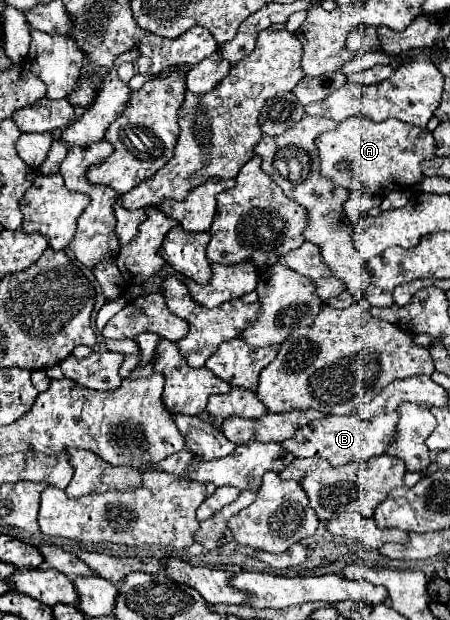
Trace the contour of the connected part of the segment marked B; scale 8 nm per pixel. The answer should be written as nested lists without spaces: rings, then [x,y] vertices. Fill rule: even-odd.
[[[397,411],[383,417],[373,417],[369,421],[359,419],[355,413],[347,417],[329,415],[325,419],[307,423],[299,431],[295,431],[291,439],[283,441],[281,445],[285,451],[293,453],[295,457],[321,457],[321,459],[327,459],[333,467],[339,467],[351,461],[367,461],[375,455],[383,455],[389,443],[397,439],[397,423],[399,423]]]

